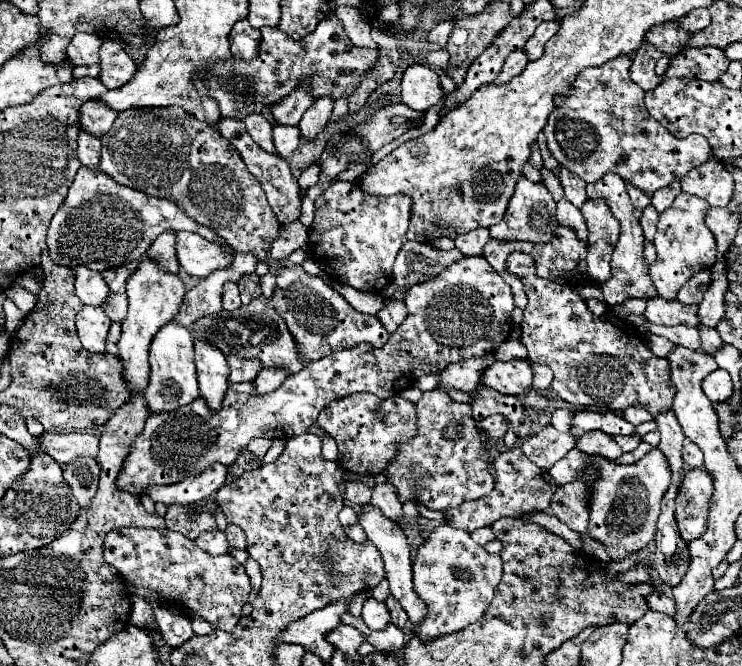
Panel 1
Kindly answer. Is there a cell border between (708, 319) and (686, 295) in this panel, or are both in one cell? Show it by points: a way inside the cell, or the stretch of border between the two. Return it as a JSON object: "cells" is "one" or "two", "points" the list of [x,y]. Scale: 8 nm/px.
{"cells":"two","points":[[698,306],[701,305],[701,303],[703,302],[705,291],[709,288],[709,285],[711,285],[712,273],[710,269]]}

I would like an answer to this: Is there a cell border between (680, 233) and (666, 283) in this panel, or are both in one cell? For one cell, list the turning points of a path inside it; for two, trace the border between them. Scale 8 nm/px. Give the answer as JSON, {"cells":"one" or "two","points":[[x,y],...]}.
{"cells":"one","points":[[683,252],[667,277]]}

